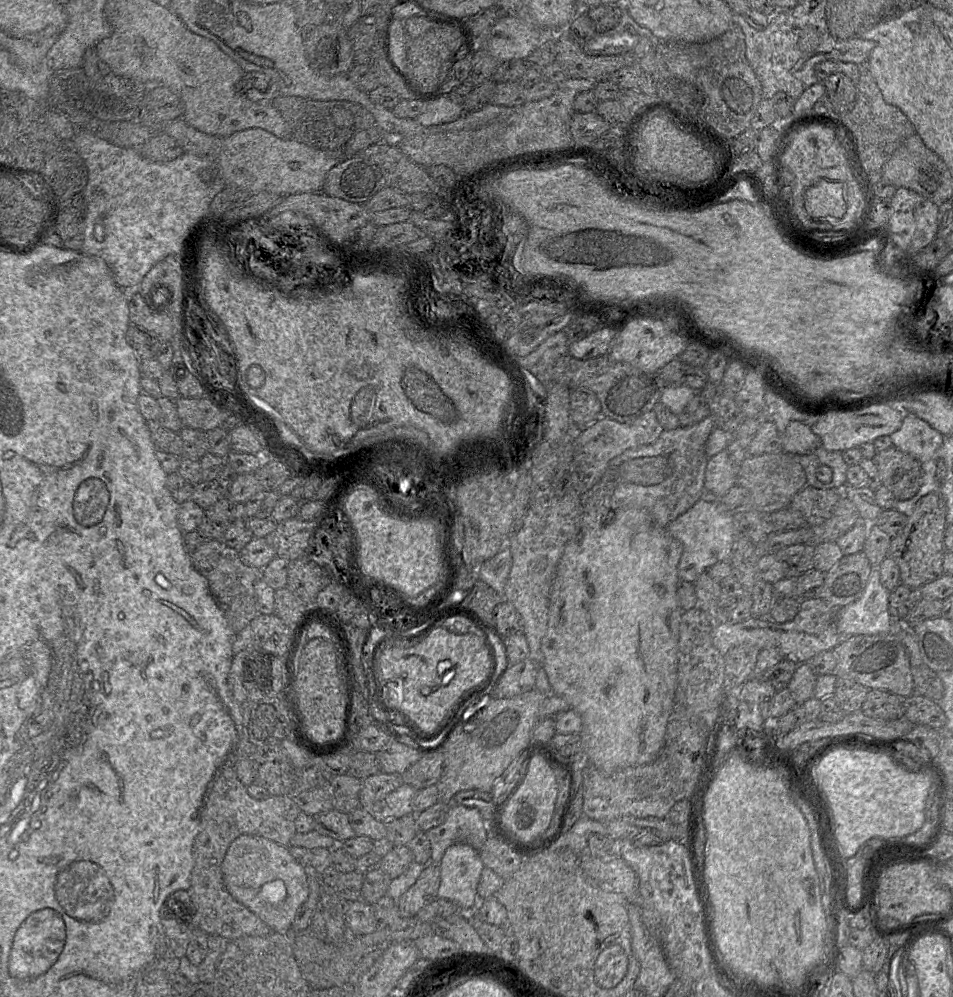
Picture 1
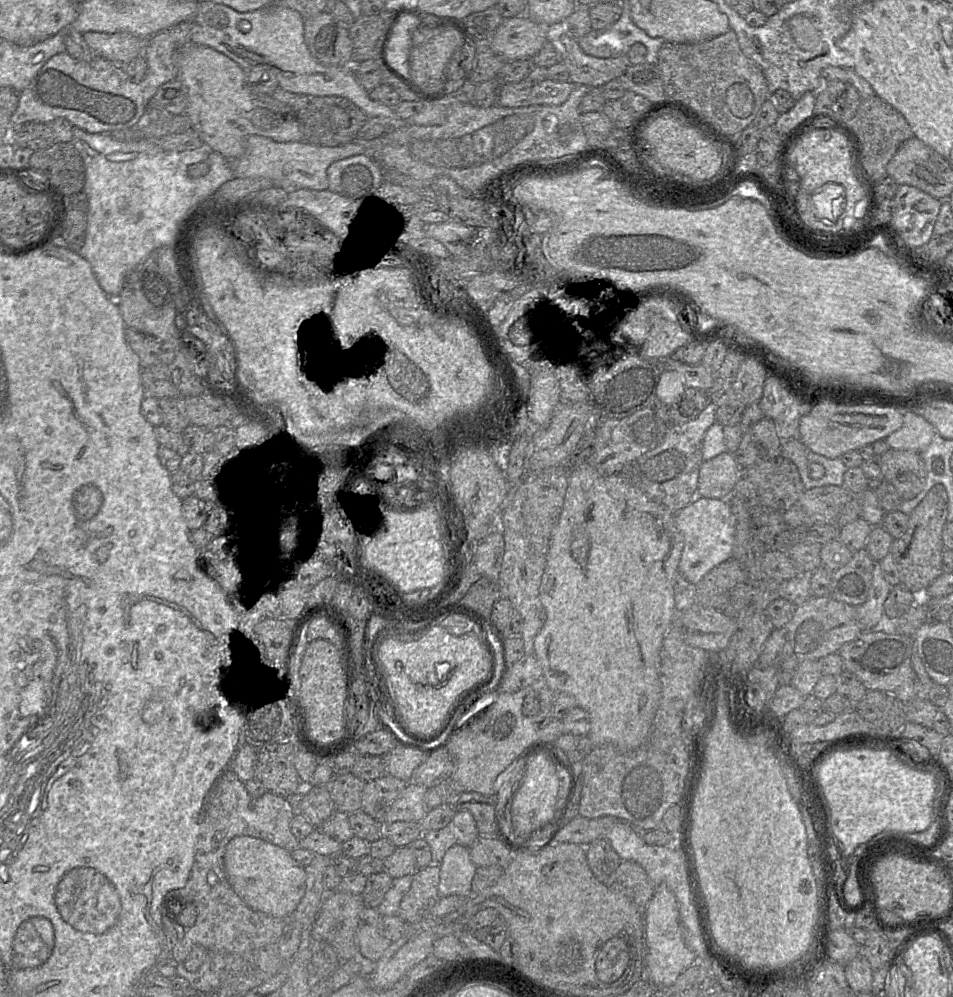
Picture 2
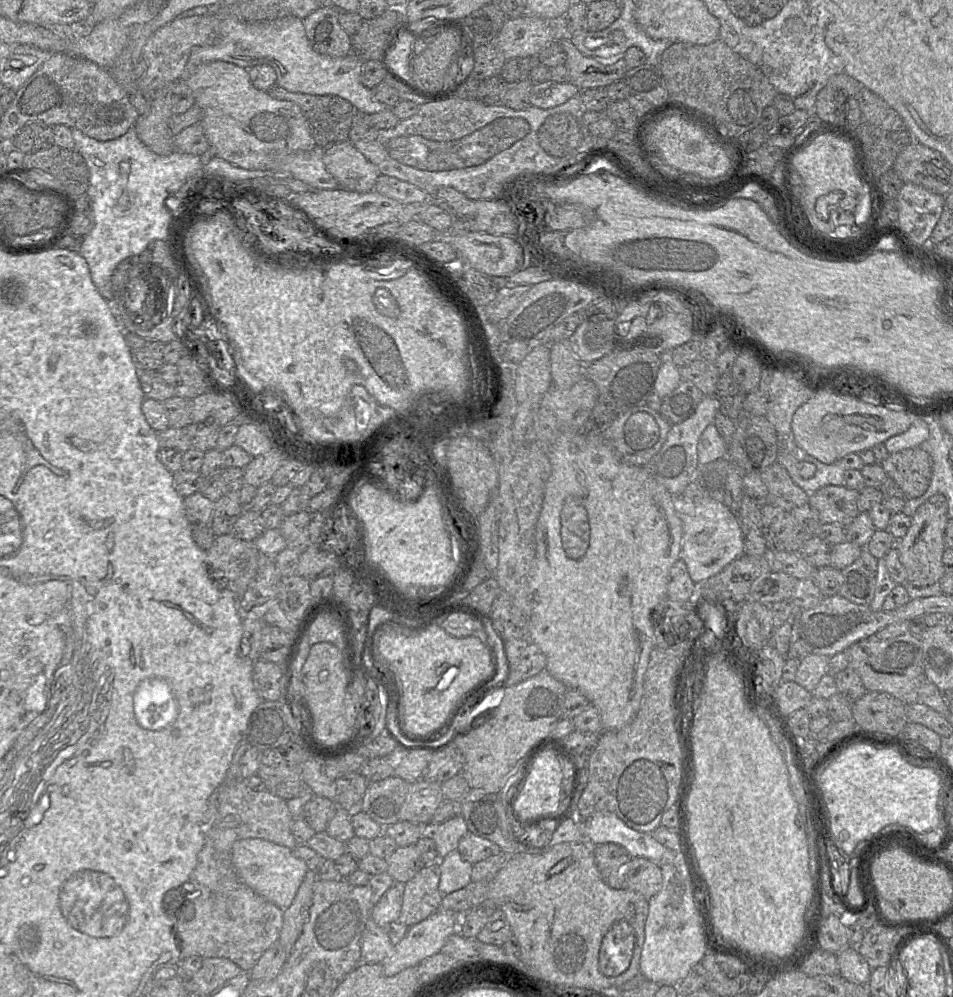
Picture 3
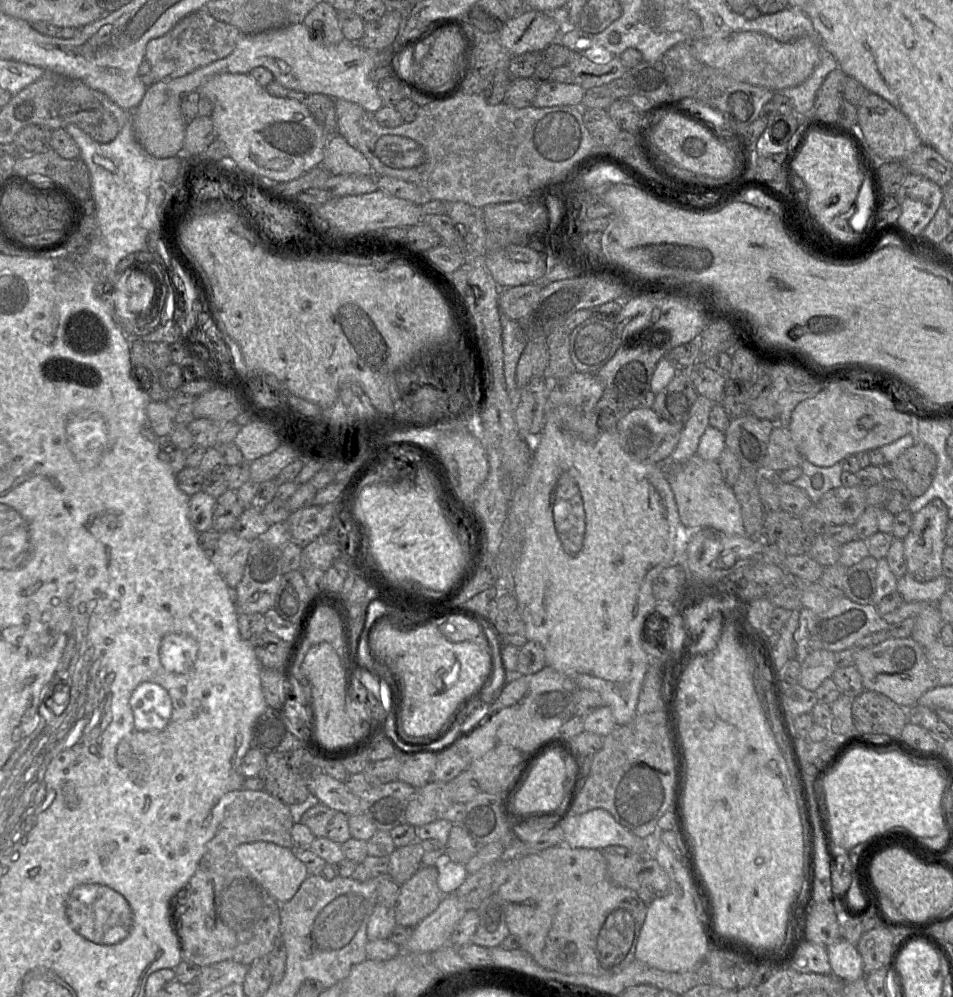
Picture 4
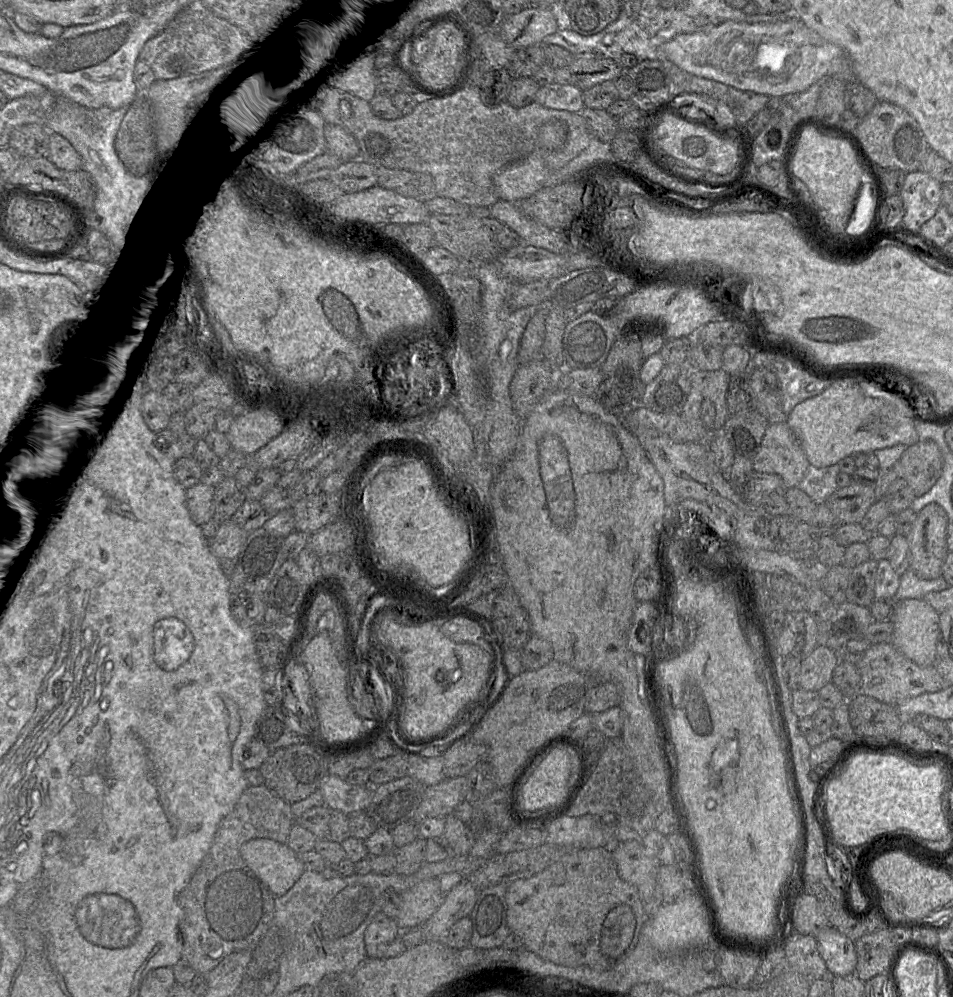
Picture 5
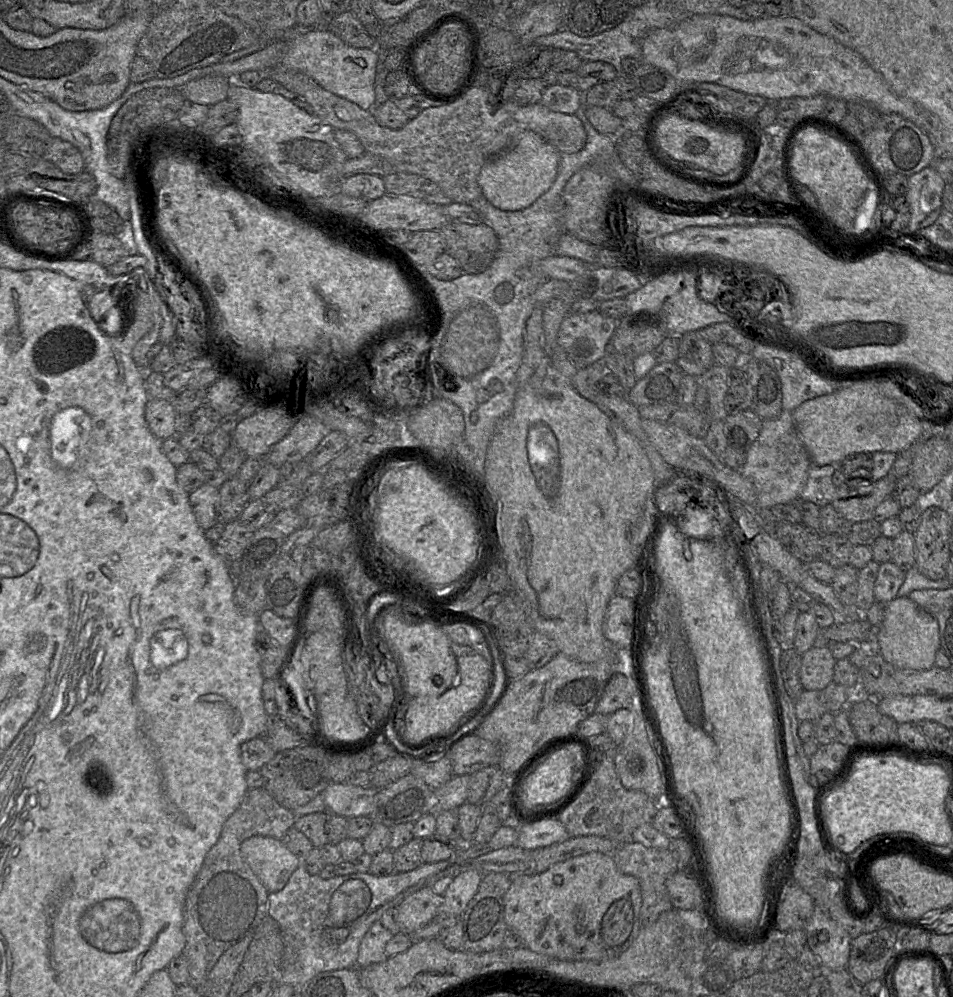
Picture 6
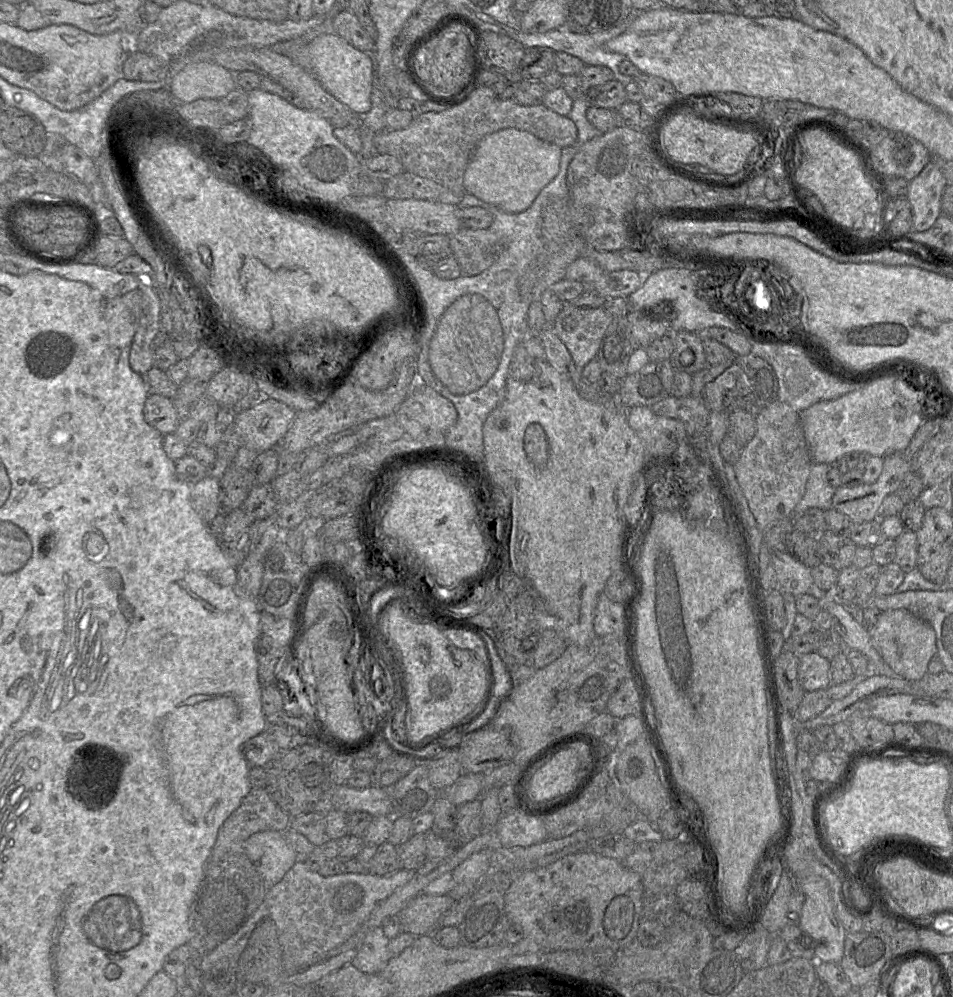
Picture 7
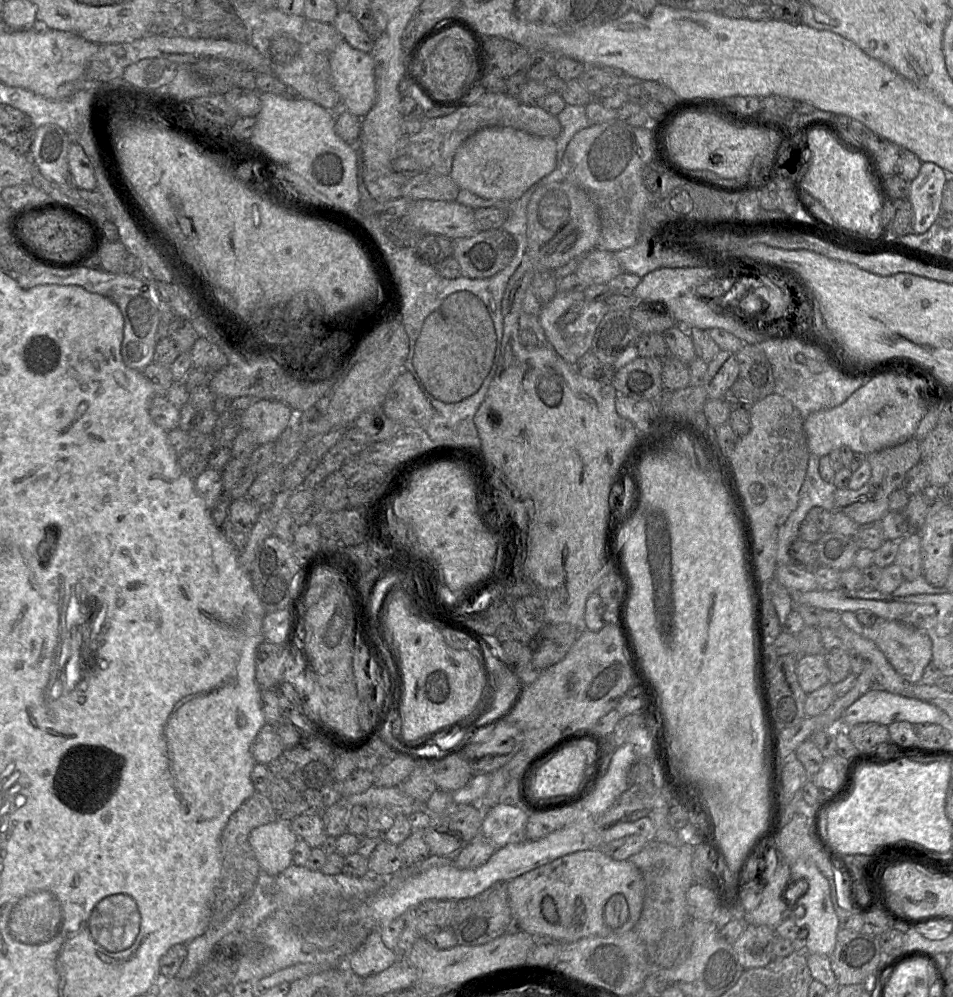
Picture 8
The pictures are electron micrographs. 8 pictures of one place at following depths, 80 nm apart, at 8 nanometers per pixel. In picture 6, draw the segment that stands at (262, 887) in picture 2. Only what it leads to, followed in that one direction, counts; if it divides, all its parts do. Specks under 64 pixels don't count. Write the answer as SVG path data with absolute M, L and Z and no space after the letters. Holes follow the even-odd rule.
M269 836L246 839L241 853L269 893L280 891L302 862L282 839Z

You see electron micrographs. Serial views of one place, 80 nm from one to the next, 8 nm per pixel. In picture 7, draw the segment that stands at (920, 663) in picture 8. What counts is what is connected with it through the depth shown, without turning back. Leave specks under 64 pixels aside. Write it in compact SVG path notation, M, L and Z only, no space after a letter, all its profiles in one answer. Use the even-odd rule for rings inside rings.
M895 609L882 611L877 624L869 630L891 674L908 681L920 681L927 675L929 663L937 656L936 633L929 623L906 609Z

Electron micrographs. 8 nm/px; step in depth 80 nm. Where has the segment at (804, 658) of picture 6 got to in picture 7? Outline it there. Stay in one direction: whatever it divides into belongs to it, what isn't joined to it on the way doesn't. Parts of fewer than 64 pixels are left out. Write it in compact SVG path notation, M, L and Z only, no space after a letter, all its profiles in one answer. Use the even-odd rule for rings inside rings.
M817 652L799 657L799 682L805 692L827 689L831 683L830 661Z

